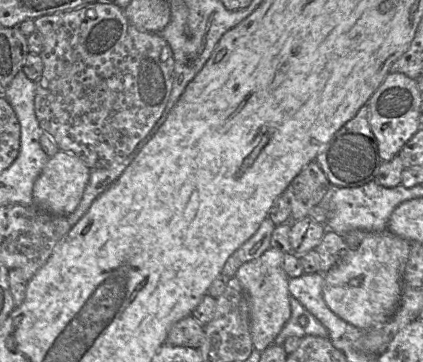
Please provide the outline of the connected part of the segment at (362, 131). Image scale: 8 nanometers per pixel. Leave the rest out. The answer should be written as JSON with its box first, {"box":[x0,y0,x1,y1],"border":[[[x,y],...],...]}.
{"box":[316,105,381,187],"border":[[[367,105],[341,127],[316,157],[331,186],[358,187],[373,181],[381,165],[376,139],[369,124]]]}

